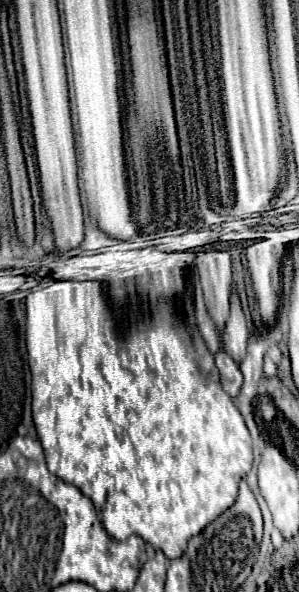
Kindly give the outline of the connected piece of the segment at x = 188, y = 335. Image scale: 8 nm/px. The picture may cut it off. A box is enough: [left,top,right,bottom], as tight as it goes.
[26,282,252,560]

